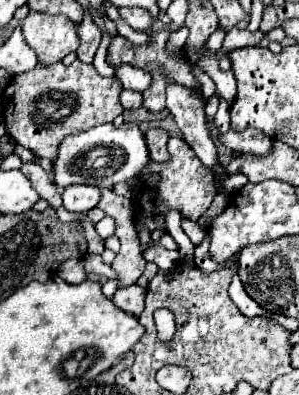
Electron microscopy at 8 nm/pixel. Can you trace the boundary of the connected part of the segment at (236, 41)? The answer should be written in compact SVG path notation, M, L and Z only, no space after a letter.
M231 28L225 36L223 42L223 52L231 52L237 48L245 48L245 46L257 46L261 42L263 34L261 32L249 32L249 30L241 30L241 28Z

